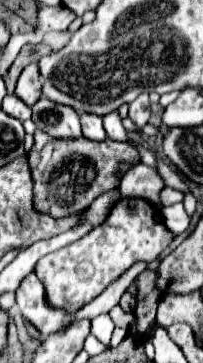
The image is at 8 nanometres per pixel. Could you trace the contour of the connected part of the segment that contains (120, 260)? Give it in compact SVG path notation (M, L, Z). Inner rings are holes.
M122 198L114 204L106 222L74 244L46 254L36 264L36 276L46 288L46 302L68 314L78 312L94 300L110 282L114 282L136 260L152 262L172 242L172 232L164 226L158 208L140 198Z

